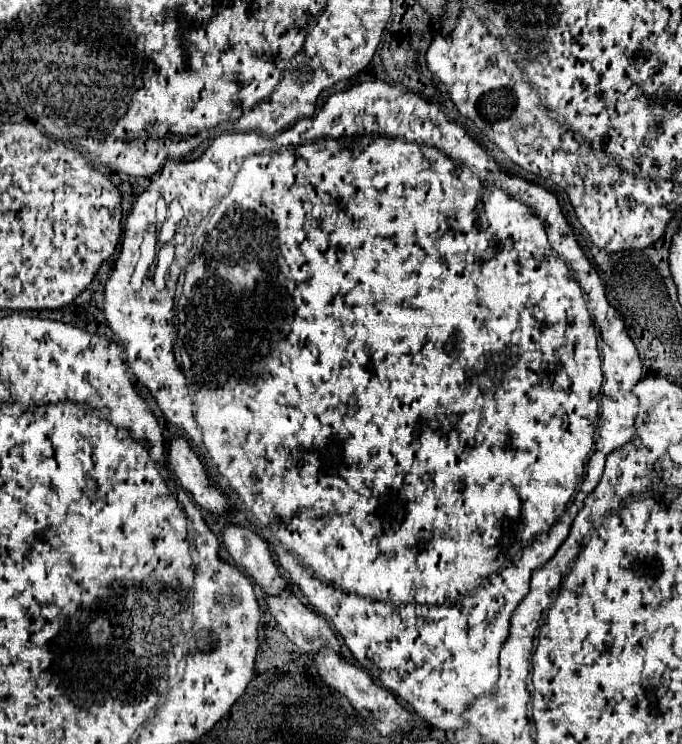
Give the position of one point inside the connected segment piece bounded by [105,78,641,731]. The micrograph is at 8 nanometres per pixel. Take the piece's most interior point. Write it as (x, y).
(399, 346)

